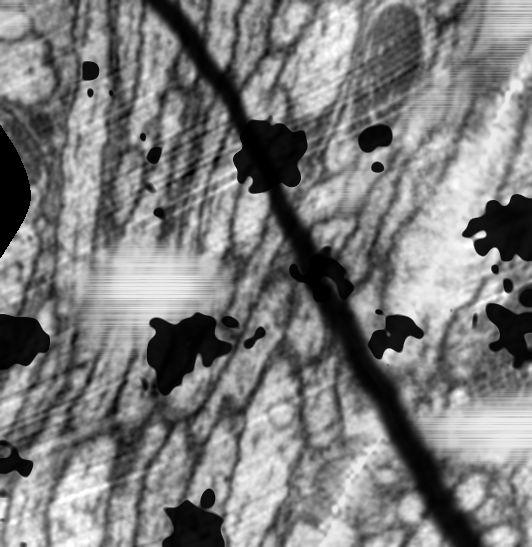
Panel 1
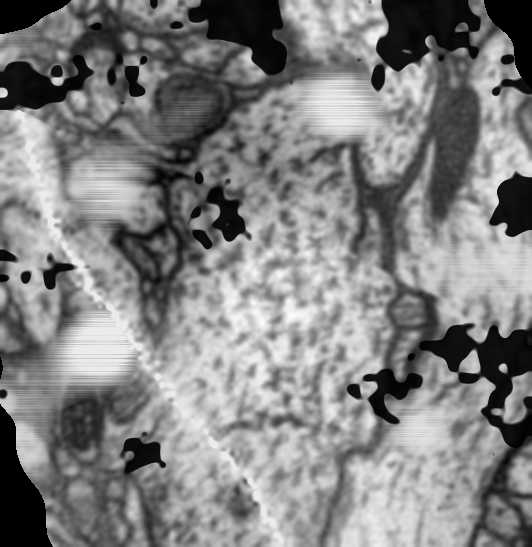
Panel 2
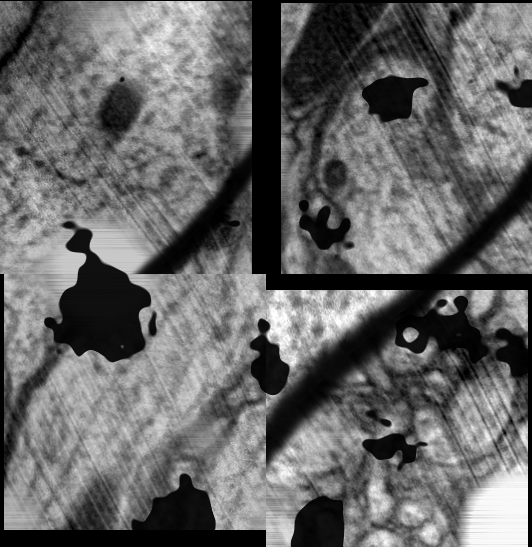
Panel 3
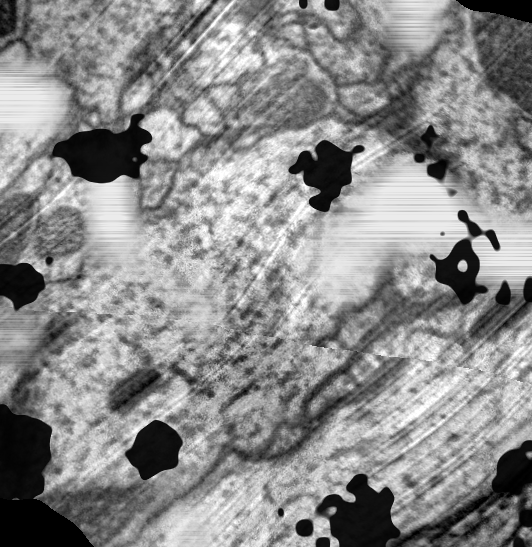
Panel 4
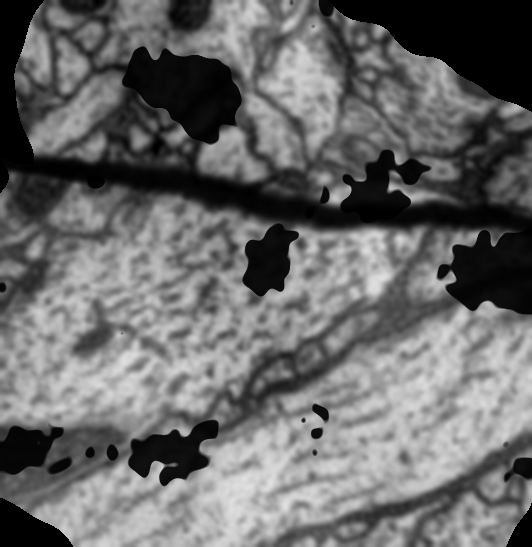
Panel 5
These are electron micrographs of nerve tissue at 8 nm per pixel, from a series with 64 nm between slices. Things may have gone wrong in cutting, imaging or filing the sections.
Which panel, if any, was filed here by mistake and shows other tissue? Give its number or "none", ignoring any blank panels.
1

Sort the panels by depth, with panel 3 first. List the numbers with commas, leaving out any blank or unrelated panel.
3, 2, 4, 5

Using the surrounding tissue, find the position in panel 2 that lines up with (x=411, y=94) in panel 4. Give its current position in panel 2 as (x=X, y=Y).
(x=289, y=18)

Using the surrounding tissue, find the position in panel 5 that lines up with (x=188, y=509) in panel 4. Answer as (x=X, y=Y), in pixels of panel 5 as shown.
(x=113, y=471)

